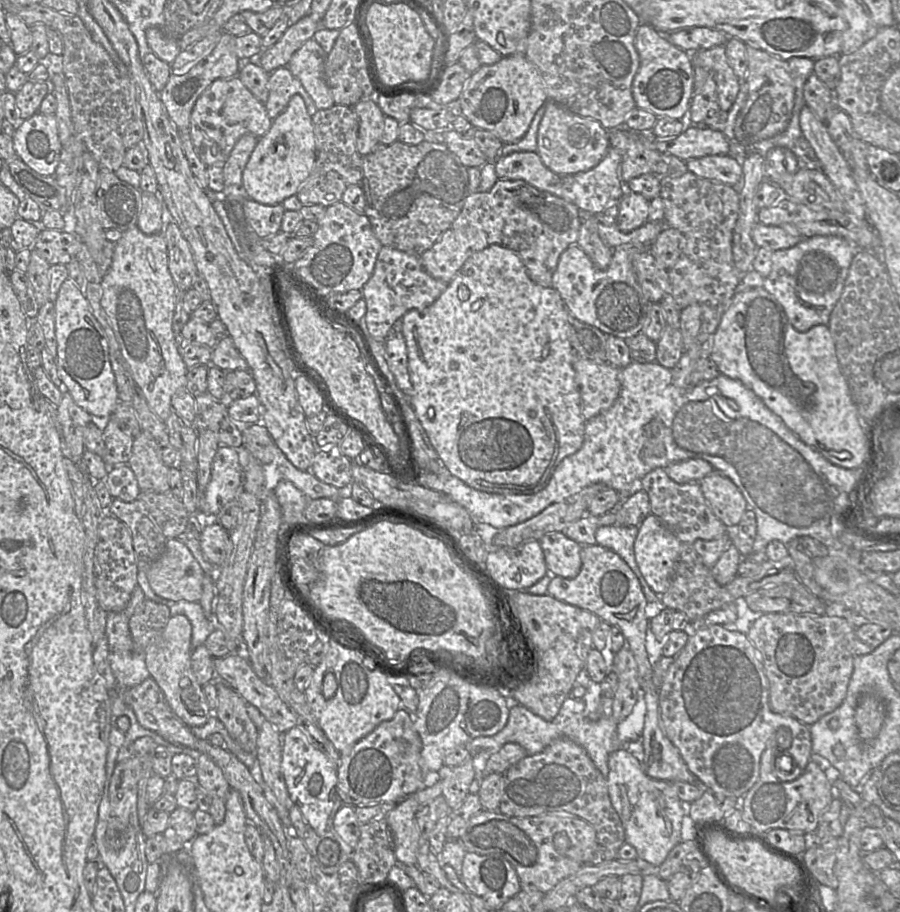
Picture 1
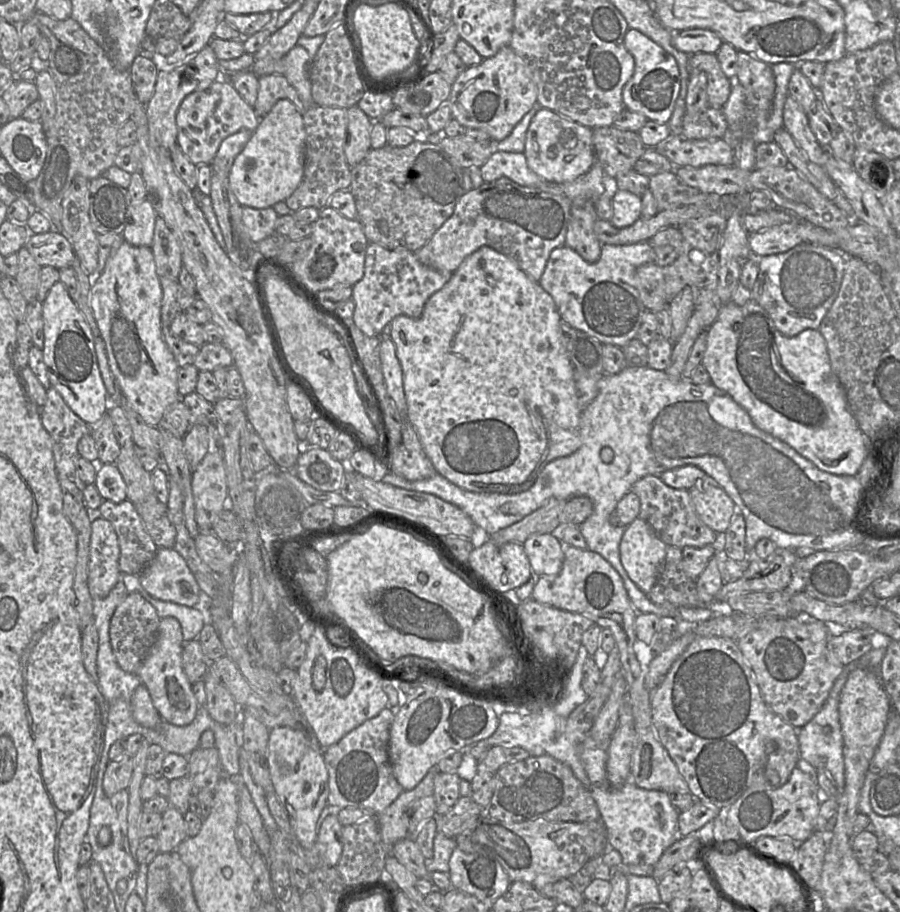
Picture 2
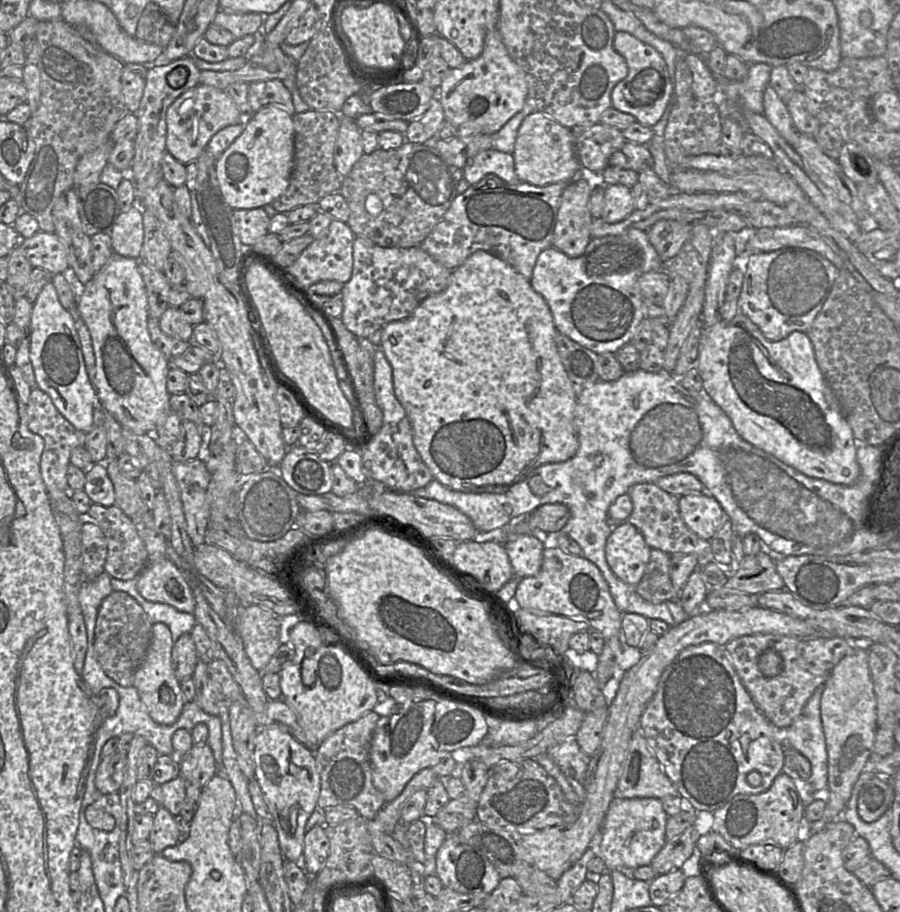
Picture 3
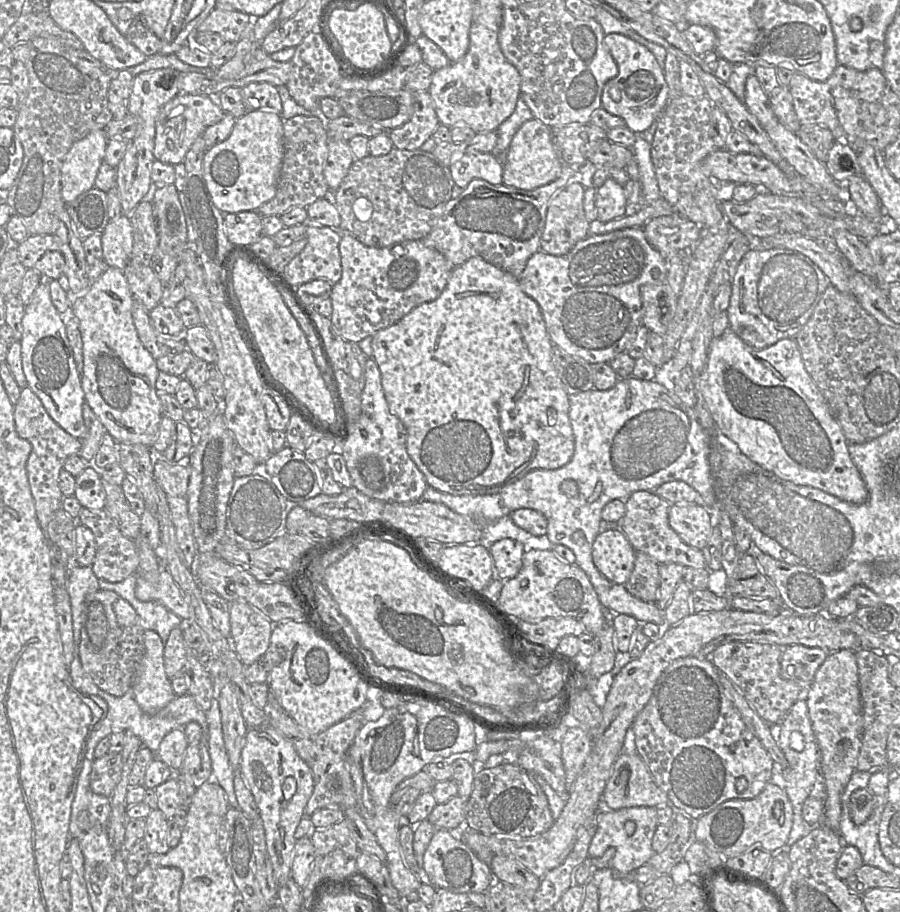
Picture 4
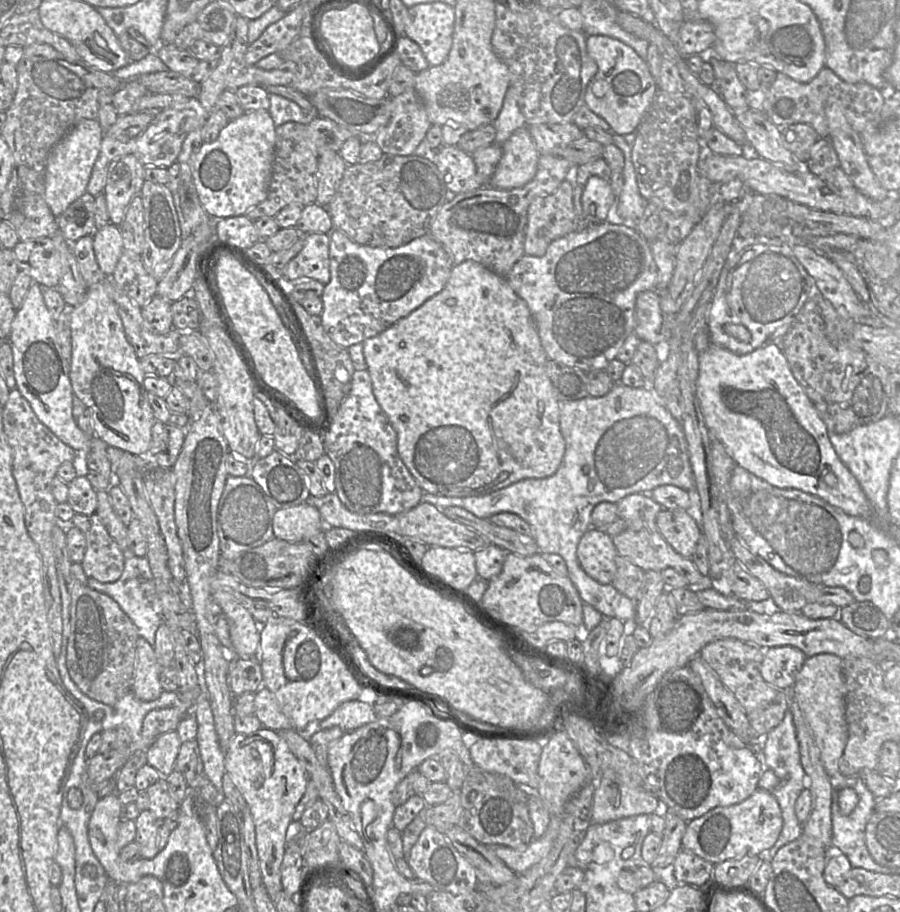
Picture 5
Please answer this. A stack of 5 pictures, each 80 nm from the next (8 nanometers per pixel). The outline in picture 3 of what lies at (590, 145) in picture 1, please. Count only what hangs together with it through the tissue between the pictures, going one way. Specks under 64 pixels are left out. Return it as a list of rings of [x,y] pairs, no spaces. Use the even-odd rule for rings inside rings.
[[[535,112],[521,124],[513,152],[515,173],[522,183],[545,186],[575,180],[581,166],[573,147],[571,128],[562,126],[549,116]]]

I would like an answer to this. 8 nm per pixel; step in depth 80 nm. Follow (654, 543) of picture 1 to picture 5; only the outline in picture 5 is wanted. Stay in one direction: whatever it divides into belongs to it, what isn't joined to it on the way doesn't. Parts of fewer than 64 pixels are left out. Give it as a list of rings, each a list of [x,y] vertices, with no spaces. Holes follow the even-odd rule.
[[[591,527],[581,537],[576,556],[588,576],[599,583],[611,584],[618,558],[611,536]]]

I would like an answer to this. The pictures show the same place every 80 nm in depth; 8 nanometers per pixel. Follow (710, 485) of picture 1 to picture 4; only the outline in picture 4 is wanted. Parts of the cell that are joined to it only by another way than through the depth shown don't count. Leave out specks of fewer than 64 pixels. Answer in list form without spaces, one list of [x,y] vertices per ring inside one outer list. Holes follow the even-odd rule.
[[[694,502],[671,505],[668,521],[682,541],[697,549],[706,546],[712,533],[709,508]]]

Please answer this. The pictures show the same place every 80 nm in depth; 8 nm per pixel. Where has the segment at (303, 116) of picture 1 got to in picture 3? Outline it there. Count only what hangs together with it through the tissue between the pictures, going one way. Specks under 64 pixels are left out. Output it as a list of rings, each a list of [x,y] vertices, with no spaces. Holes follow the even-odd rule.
[[[270,104],[248,116],[242,134],[215,163],[224,201],[234,210],[262,208],[280,197],[289,185],[294,165],[293,115]]]

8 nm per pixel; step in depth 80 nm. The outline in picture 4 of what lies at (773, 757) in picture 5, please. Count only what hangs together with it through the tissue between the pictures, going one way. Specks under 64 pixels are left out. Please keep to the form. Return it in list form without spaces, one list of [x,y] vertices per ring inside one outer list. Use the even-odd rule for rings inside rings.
[[[807,688],[799,694],[799,699],[794,703],[785,718],[778,724],[773,724],[772,733],[788,762],[788,768],[782,768],[779,763],[774,764],[771,782],[782,787],[793,806],[793,825],[786,844],[772,851],[775,856],[781,852],[789,852],[790,847],[799,839],[807,835],[817,825],[809,824],[802,816],[802,807],[810,796],[812,788],[818,781],[821,773],[821,751],[816,740],[807,707]]]

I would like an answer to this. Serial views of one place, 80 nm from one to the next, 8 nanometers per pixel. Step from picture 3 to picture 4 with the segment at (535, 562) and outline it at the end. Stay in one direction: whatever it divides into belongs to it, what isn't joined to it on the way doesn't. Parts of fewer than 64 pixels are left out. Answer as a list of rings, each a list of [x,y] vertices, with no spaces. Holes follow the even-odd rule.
[[[509,538],[499,540],[489,546],[495,577],[502,580],[515,577],[522,567],[525,551],[523,543]]]

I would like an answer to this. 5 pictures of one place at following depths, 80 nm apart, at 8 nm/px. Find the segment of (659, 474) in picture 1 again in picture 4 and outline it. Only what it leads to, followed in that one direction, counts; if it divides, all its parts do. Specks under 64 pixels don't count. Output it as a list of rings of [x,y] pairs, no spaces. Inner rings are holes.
[[[635,491],[625,500],[621,531],[636,553],[644,553],[654,558],[659,564],[676,563],[694,569],[704,568],[705,559],[702,550],[682,541],[669,525],[670,507],[671,504],[656,495],[654,491]]]

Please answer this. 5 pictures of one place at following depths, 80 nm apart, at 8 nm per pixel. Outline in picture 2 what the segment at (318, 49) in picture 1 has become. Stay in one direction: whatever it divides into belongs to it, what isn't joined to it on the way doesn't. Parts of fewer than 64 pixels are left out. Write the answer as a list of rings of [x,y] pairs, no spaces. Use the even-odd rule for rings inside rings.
[[[296,45],[281,59],[254,59],[250,70],[259,78],[269,74],[284,75],[296,89],[305,106],[313,107],[315,104],[309,78],[311,60],[312,57],[308,51],[304,47]]]

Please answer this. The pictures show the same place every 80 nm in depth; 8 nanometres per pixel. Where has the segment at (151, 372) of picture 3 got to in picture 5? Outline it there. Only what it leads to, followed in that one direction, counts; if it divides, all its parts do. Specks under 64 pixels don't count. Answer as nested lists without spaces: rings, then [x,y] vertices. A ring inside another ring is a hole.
[[[109,276],[89,288],[80,304],[73,307],[70,314],[71,366],[69,377],[74,396],[86,407],[92,422],[94,435],[108,446],[118,448],[133,455],[144,454],[151,445],[151,430],[156,422],[147,399],[149,392],[144,387],[146,374],[140,367],[140,358],[127,340],[118,306],[112,298]]]

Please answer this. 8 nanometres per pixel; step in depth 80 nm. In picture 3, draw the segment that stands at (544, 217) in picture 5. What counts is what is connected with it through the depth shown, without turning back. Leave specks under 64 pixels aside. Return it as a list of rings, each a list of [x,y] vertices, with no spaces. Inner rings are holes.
[[[575,179],[568,182],[561,195],[557,221],[554,229],[552,247],[569,257],[581,256],[592,239],[591,224],[594,220],[589,209],[589,199],[595,181],[587,182],[585,179]]]

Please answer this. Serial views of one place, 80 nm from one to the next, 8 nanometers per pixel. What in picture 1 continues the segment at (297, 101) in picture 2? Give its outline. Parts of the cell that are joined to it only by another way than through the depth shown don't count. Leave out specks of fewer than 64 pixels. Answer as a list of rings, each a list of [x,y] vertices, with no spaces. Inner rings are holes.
[[[286,66],[269,74],[268,88],[269,97],[264,105],[268,116],[272,120],[286,109],[294,95],[300,95],[304,99],[308,113],[311,116],[318,111],[300,80]]]

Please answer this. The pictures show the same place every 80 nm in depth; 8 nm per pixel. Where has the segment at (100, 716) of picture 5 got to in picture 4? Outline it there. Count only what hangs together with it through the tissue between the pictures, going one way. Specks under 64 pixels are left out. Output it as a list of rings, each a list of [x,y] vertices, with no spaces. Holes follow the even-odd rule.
[[[74,656],[70,666],[69,666],[69,673],[73,682],[73,685],[77,690],[79,690],[82,694],[88,696],[92,701],[97,703],[100,707],[108,708],[105,715],[100,719],[94,726],[98,726],[99,729],[97,732],[93,732],[93,738],[88,746],[88,760],[91,760],[91,764],[95,759],[94,750],[97,744],[103,739],[111,735],[115,732],[125,732],[131,731],[134,733],[142,742],[143,747],[147,747],[152,750],[154,753],[158,750],[159,745],[163,738],[172,730],[174,729],[182,729],[186,724],[189,722],[197,722],[202,726],[205,731],[205,738],[206,738],[206,731],[207,731],[207,715],[206,711],[203,711],[199,708],[191,696],[188,694],[186,695],[178,695],[176,696],[164,709],[162,709],[157,715],[151,716],[145,713],[140,706],[137,704],[134,694],[131,690],[120,697],[115,697],[105,693],[104,691],[100,690],[100,688],[93,682],[90,676],[83,670],[81,667],[81,662],[78,656]]]

